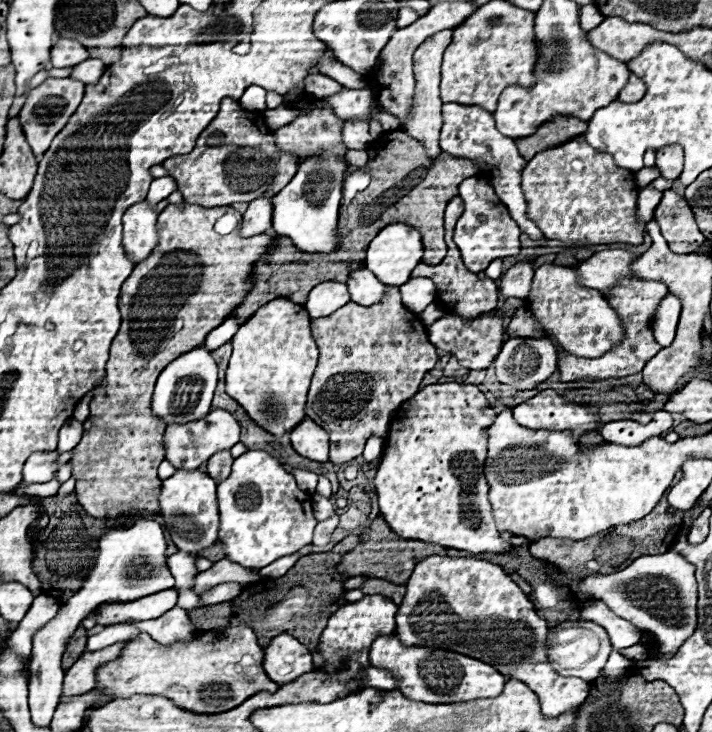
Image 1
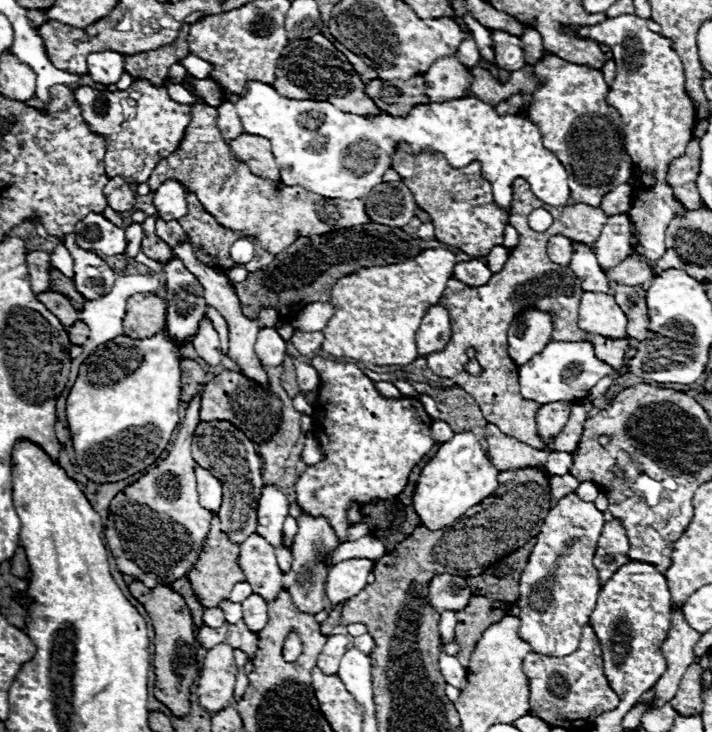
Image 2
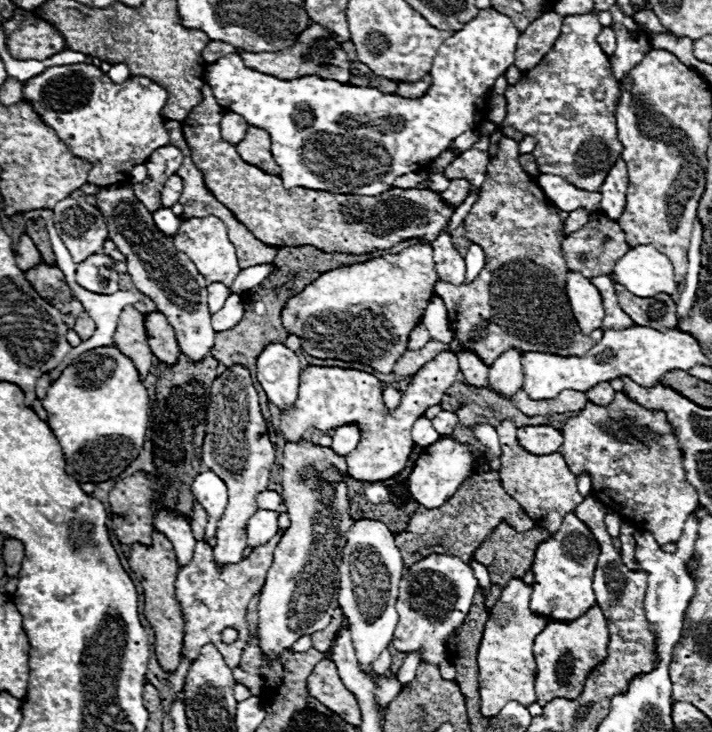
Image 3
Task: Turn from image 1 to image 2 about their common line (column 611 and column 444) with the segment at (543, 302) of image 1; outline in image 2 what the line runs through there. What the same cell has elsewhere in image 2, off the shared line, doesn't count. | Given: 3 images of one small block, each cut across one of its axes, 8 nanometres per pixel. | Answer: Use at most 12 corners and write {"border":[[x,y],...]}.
{"border":[[432,304],[416,332],[418,356],[442,352],[452,334],[450,314]]}

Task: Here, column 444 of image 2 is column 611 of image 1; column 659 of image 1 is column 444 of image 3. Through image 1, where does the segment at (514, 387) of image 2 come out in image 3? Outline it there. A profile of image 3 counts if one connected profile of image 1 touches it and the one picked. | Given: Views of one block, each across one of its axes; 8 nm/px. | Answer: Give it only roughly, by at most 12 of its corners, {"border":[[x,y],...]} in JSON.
{"border":[[502,136],[464,222],[484,250],[470,284],[442,280],[454,340],[410,350],[490,366],[508,348],[582,356],[566,304],[558,212]]}

